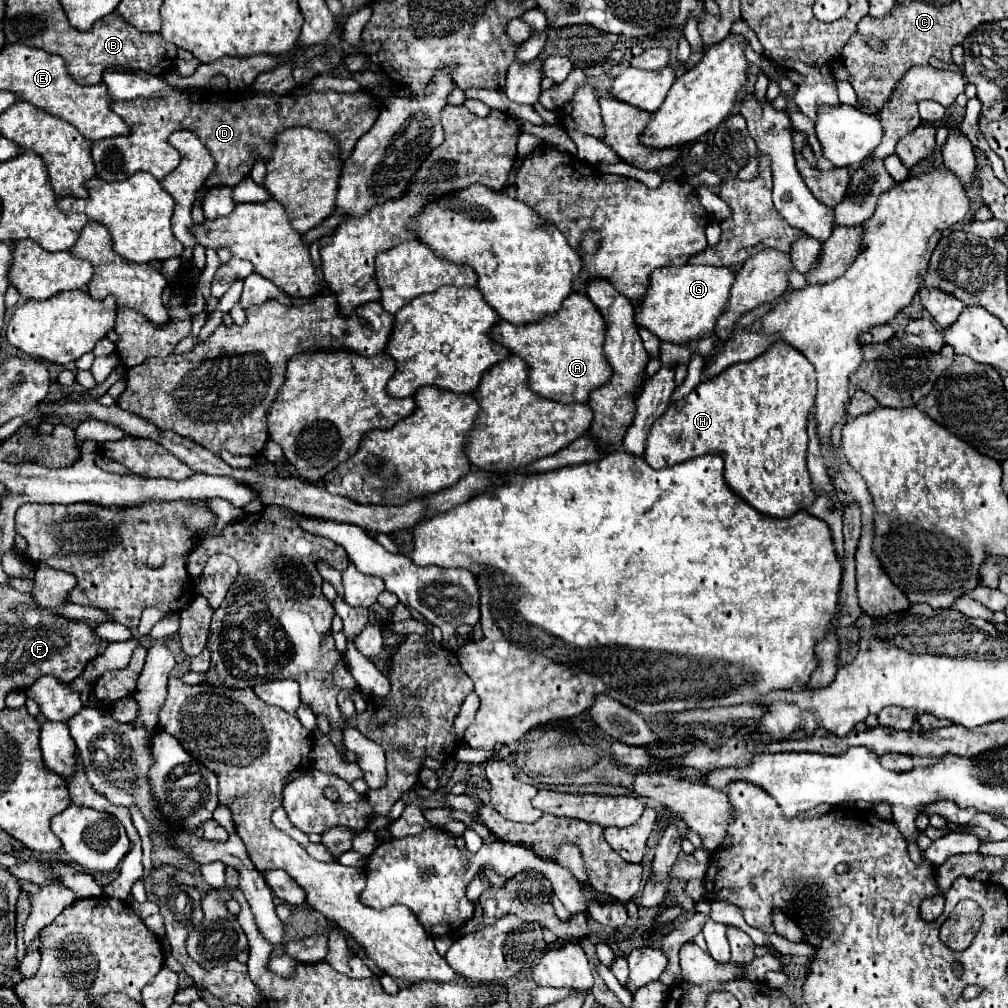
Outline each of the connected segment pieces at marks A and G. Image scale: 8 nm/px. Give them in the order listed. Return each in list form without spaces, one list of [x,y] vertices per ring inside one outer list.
[[[571,292],[559,312],[545,316],[537,324],[515,326],[501,320],[491,330],[491,338],[527,360],[531,390],[555,402],[587,402],[589,394],[607,384],[607,380],[613,376],[611,366],[603,356],[605,320],[583,292]]]
[[[663,266],[651,274],[651,284],[635,322],[651,330],[659,340],[687,344],[713,334],[719,316],[727,310],[735,272],[727,266]]]

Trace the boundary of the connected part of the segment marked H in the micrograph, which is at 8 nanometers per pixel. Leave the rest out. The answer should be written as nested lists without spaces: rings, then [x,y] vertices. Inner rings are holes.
[[[775,342],[771,344],[771,348],[767,352],[763,352],[761,356],[757,356],[755,360],[749,360],[749,362],[739,362],[735,366],[729,366],[727,370],[723,370],[719,376],[707,380],[707,382],[701,382],[689,396],[683,404],[675,404],[671,406],[661,420],[657,420],[653,426],[651,426],[651,432],[647,436],[647,444],[645,444],[645,454],[643,458],[647,460],[647,464],[651,468],[665,468],[665,466],[673,466],[673,464],[679,464],[679,462],[685,462],[689,458],[695,458],[695,456],[703,456],[703,454],[719,454],[727,460],[727,474],[725,474],[725,480],[729,484],[729,488],[741,496],[743,500],[747,500],[747,504],[751,504],[753,508],[757,508],[761,514],[767,514],[767,516],[775,516],[775,518],[789,518],[793,514],[797,514],[799,510],[807,508],[819,494],[811,488],[811,478],[809,478],[809,472],[807,472],[807,416],[811,412],[811,406],[815,402],[815,394],[817,394],[817,386],[815,386],[815,368],[811,366],[811,362],[799,352],[795,350],[793,346],[785,344],[785,342]]]

